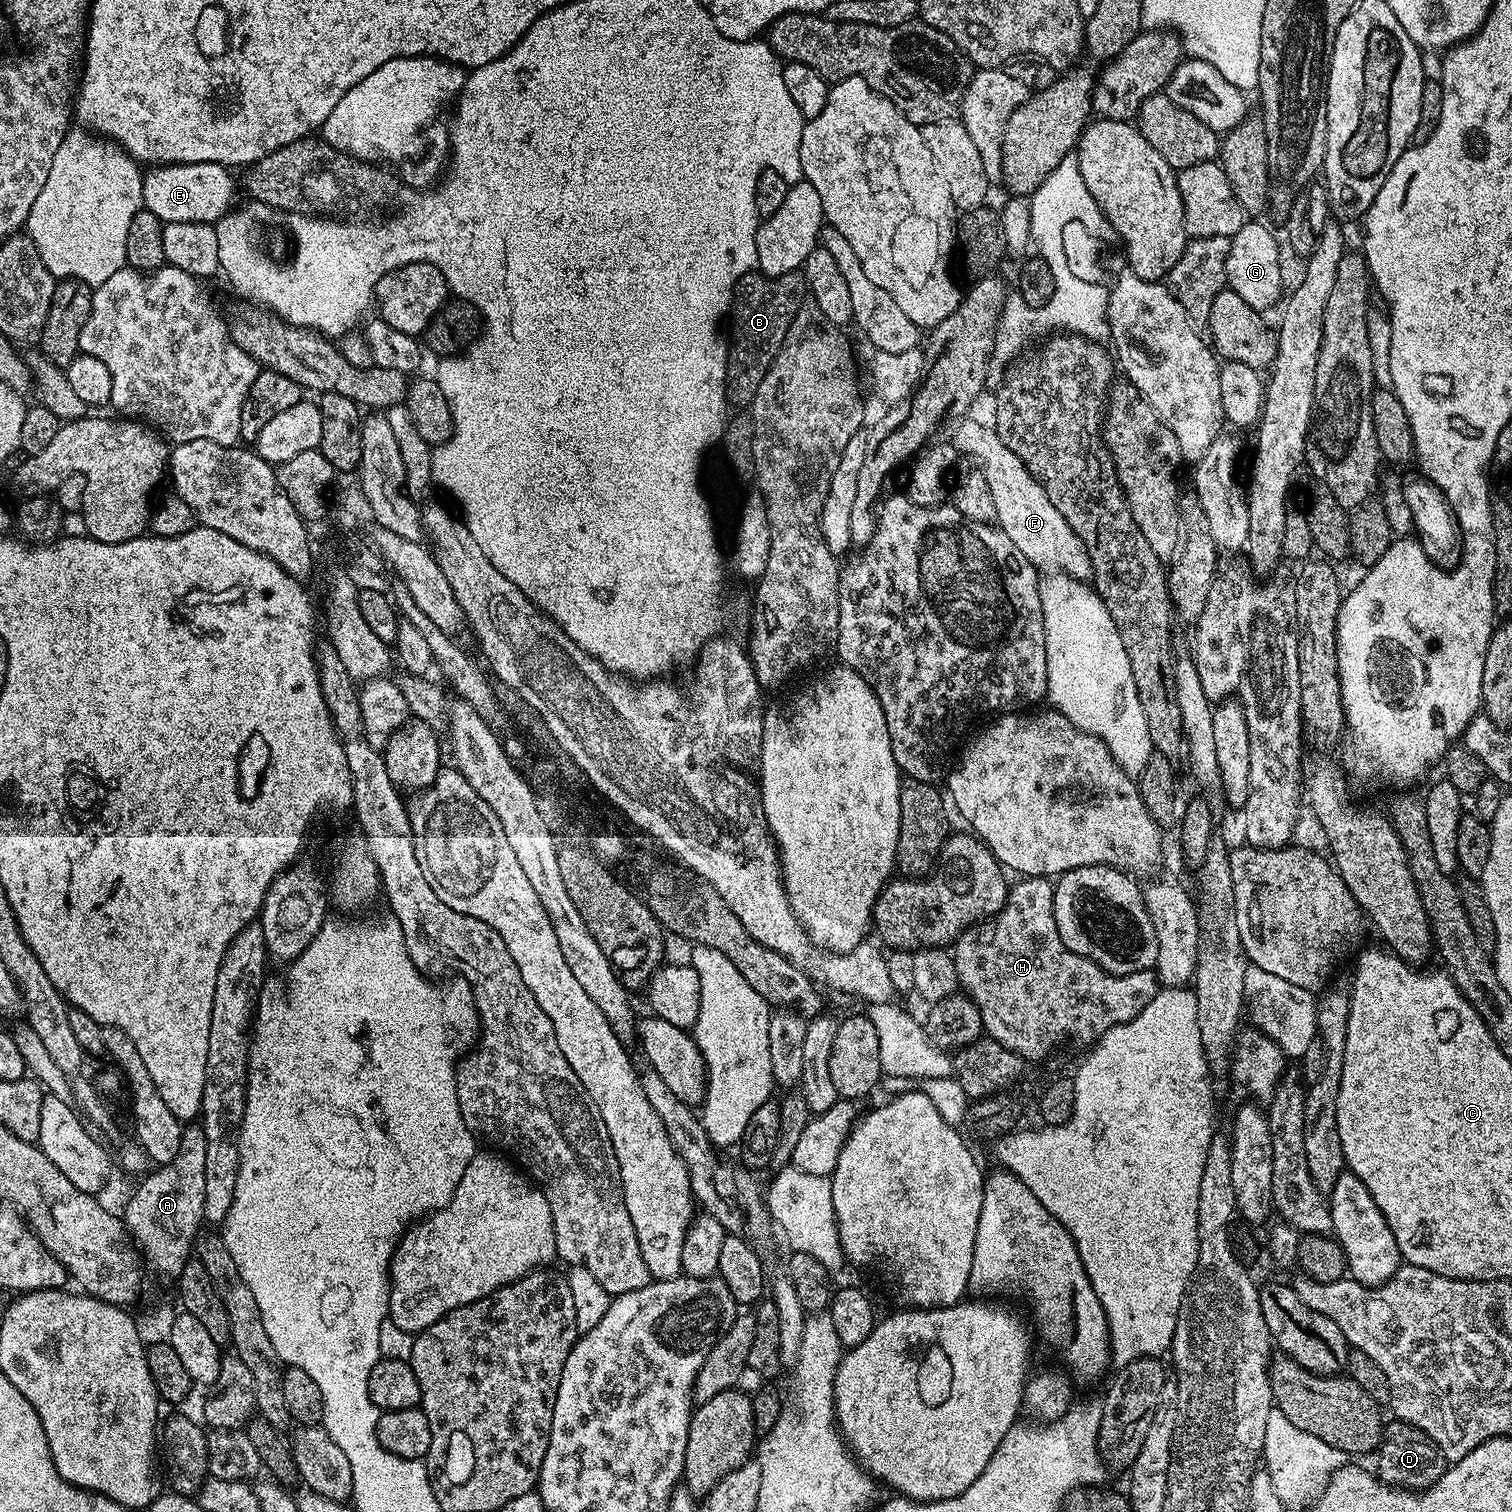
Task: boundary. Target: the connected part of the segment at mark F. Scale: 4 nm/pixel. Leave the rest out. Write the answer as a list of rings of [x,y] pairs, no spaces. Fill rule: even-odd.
[[[964,420],[956,428],[954,443],[957,453],[966,455],[983,468],[986,486],[990,486],[990,498],[994,498],[995,523],[1026,554],[1026,558],[1037,570],[1055,570],[1065,576],[1084,582],[1092,575],[1092,563],[1084,543],[1078,534],[1058,514],[1054,502],[1046,498],[1046,490],[1026,470],[1022,458],[998,438],[995,427],[979,424],[976,420]]]

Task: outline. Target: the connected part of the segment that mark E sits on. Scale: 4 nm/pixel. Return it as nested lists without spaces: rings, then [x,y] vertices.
[[[212,162],[164,164],[151,167],[143,175],[144,208],[154,213],[161,223],[192,222],[214,224],[231,209],[232,198],[236,190],[231,172],[225,165]]]

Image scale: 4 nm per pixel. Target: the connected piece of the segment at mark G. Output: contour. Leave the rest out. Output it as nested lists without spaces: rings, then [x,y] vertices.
[[[1246,222],[1238,230],[1238,234],[1230,237],[1230,252],[1226,254],[1226,284],[1230,291],[1238,294],[1238,298],[1242,298],[1242,302],[1246,302],[1246,306],[1250,306],[1255,312],[1267,313],[1267,308],[1281,303],[1280,291],[1284,288],[1284,272],[1280,269],[1280,244],[1266,225]]]

